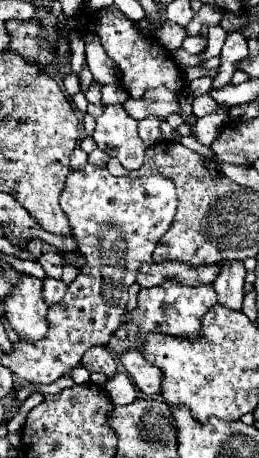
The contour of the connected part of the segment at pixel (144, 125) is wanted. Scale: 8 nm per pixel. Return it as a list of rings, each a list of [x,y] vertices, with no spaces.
[[[148,116],[148,118],[140,120],[138,130],[140,130],[140,138],[144,140],[144,144],[146,144],[146,146],[152,146],[152,144],[156,144],[156,142],[160,142],[160,140],[162,140],[162,132],[160,132],[160,118],[156,118],[156,116]]]

